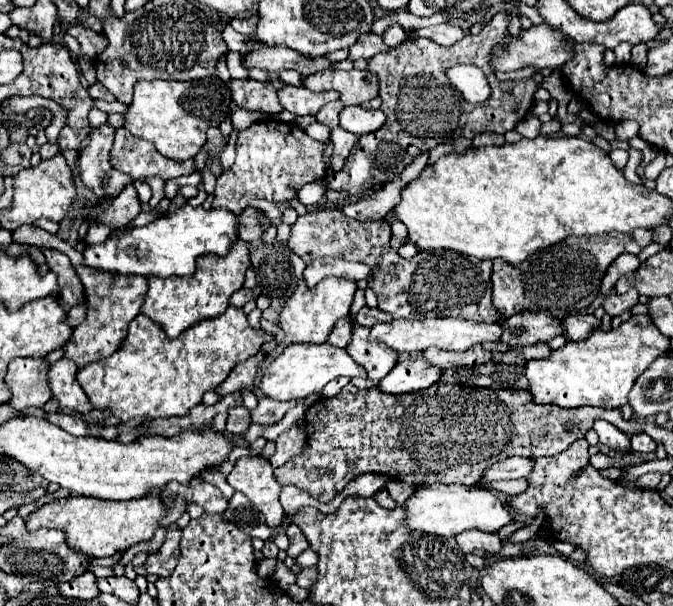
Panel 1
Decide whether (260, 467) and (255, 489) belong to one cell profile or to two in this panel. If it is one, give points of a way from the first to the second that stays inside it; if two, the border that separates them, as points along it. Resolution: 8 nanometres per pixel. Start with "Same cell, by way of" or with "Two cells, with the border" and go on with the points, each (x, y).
Same cell, by way of (253, 479)

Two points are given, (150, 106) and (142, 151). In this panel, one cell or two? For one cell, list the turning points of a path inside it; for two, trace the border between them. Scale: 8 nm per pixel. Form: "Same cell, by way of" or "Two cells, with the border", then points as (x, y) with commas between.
Two cells, with the border (123, 127), (132, 136), (151, 142), (151, 145), (154, 145), (155, 149), (162, 156), (170, 158), (170, 160), (182, 163), (183, 161), (193, 159)

